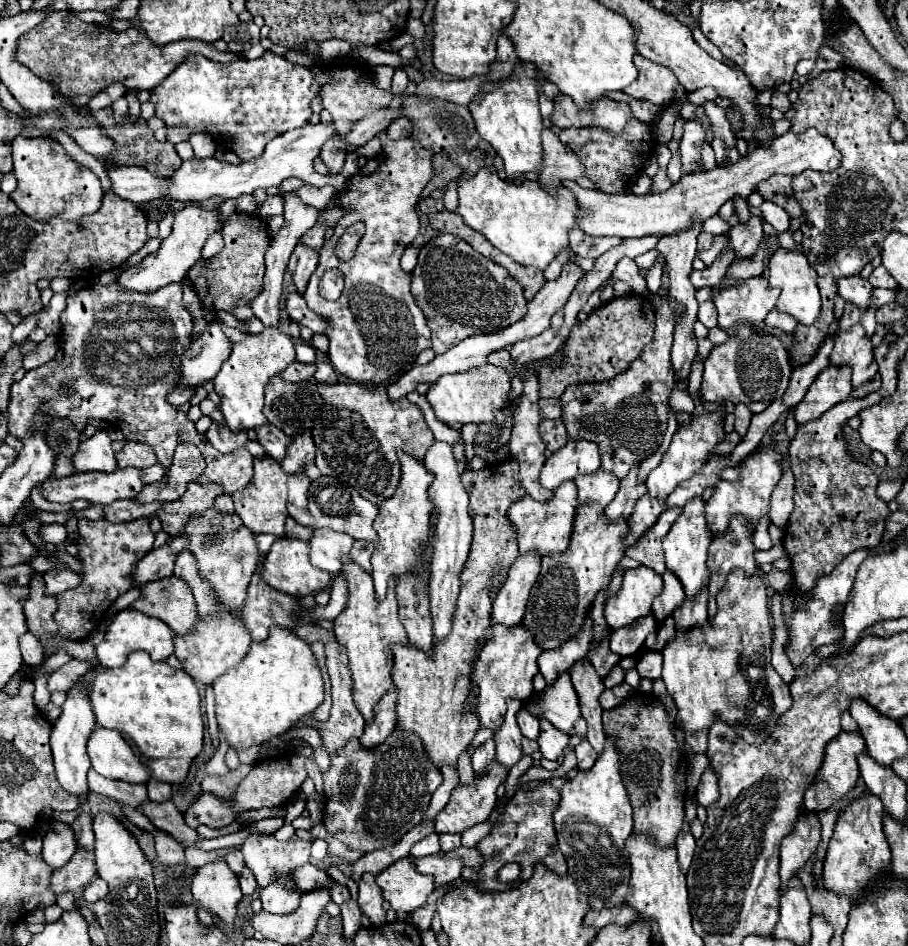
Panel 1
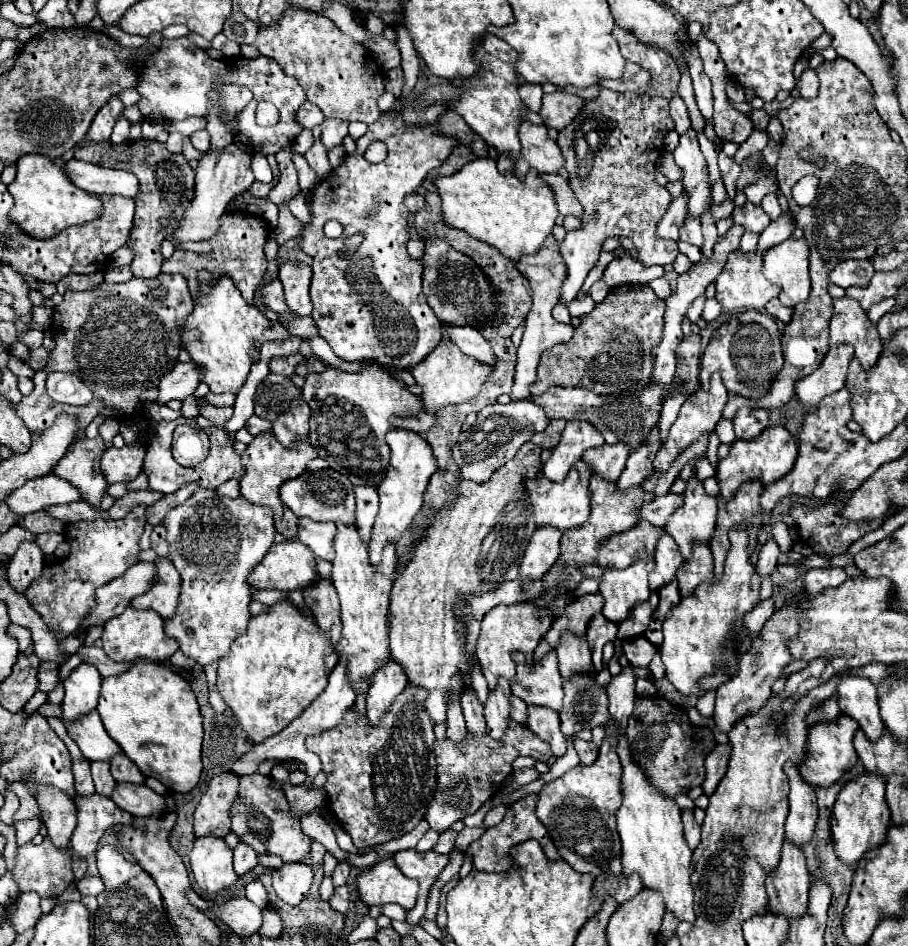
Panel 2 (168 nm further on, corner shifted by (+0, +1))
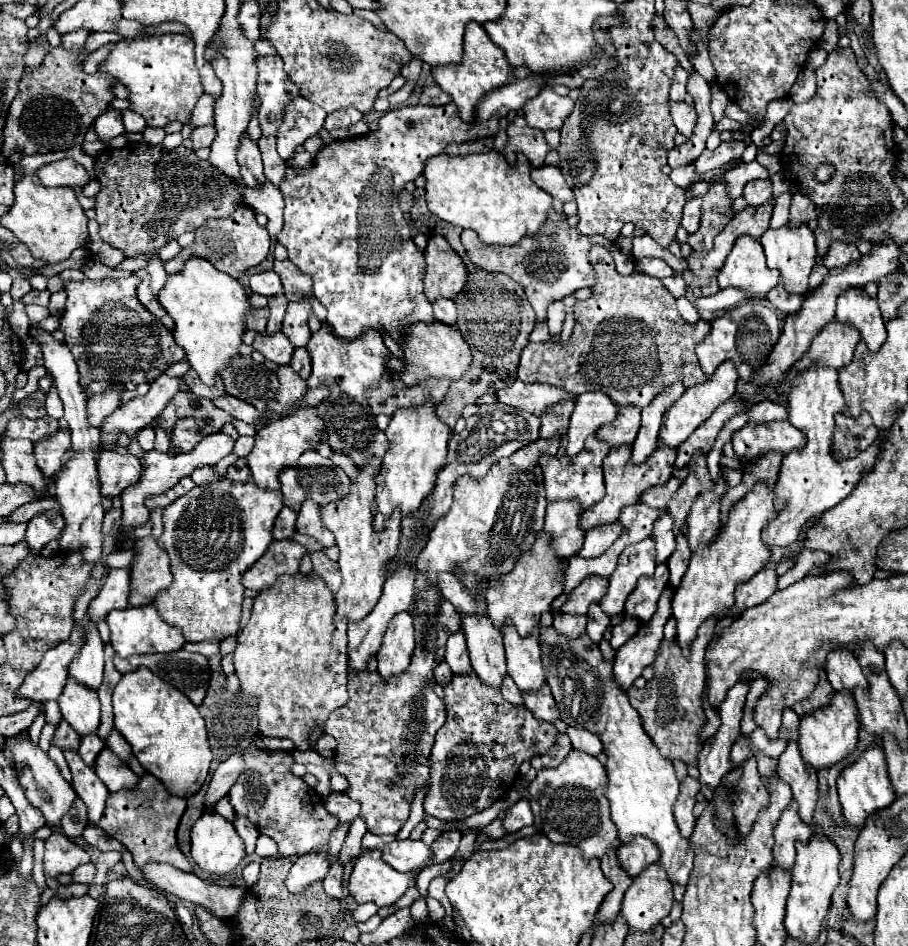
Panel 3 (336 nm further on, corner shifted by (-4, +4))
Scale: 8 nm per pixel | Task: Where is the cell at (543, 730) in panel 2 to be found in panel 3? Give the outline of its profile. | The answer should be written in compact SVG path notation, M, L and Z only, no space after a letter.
M543 685L539 691L523 693L523 701L533 711L535 717L539 717L543 721L559 719L559 709L555 707L555 699L553 699L553 695L551 695L547 685Z

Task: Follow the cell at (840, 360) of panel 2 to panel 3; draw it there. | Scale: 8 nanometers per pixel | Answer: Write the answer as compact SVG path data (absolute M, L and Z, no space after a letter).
M831 321L819 335L815 335L809 351L795 363L797 371L805 371L811 365L829 365L841 369L851 363L855 345L859 343L859 331Z

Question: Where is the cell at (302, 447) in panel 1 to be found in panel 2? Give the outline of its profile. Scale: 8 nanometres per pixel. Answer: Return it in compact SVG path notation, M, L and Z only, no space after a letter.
M295 400L291 404L291 410L285 414L279 414L279 418L273 422L275 438L285 448L293 448L293 442L297 440L307 440L309 438L309 416L311 416L311 410L307 402Z

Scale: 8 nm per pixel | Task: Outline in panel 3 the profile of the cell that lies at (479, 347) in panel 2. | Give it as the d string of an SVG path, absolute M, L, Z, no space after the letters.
M437 299L435 303L433 303L433 315L435 315L435 319L437 321L441 321L441 323L447 323L447 325L455 325L457 321L457 307L455 307L455 303L453 301L449 301L449 299Z

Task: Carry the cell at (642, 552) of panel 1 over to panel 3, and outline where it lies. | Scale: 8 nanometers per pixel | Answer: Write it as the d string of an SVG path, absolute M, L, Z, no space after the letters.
M609 523L607 527L595 527L595 529L591 529L591 531L587 531L587 535L585 535L585 543L583 543L583 547L579 549L579 557L587 557L587 559L591 559L591 557L599 557L599 555L603 555L611 545L613 545L613 541L617 539L621 535L621 523Z

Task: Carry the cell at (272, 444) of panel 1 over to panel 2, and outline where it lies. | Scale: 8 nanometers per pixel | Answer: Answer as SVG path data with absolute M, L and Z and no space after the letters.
M251 416L247 422L247 430L251 436L259 436L259 434L273 434L273 424L259 418L259 416Z

